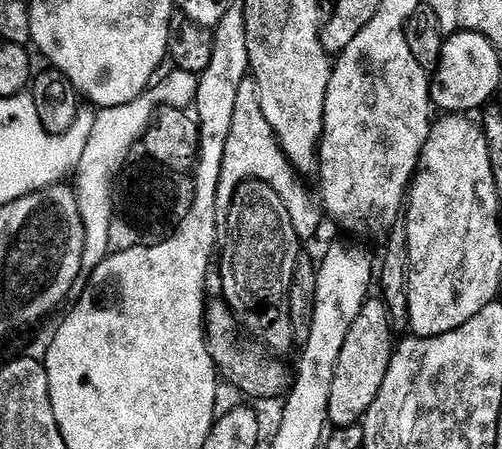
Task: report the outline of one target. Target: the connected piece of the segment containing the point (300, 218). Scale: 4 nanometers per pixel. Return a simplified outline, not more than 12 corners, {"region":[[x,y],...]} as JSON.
{"region":[[251,76],[234,100],[218,180],[217,227],[227,227],[244,174],[286,204],[301,243],[321,211],[280,149]]}

